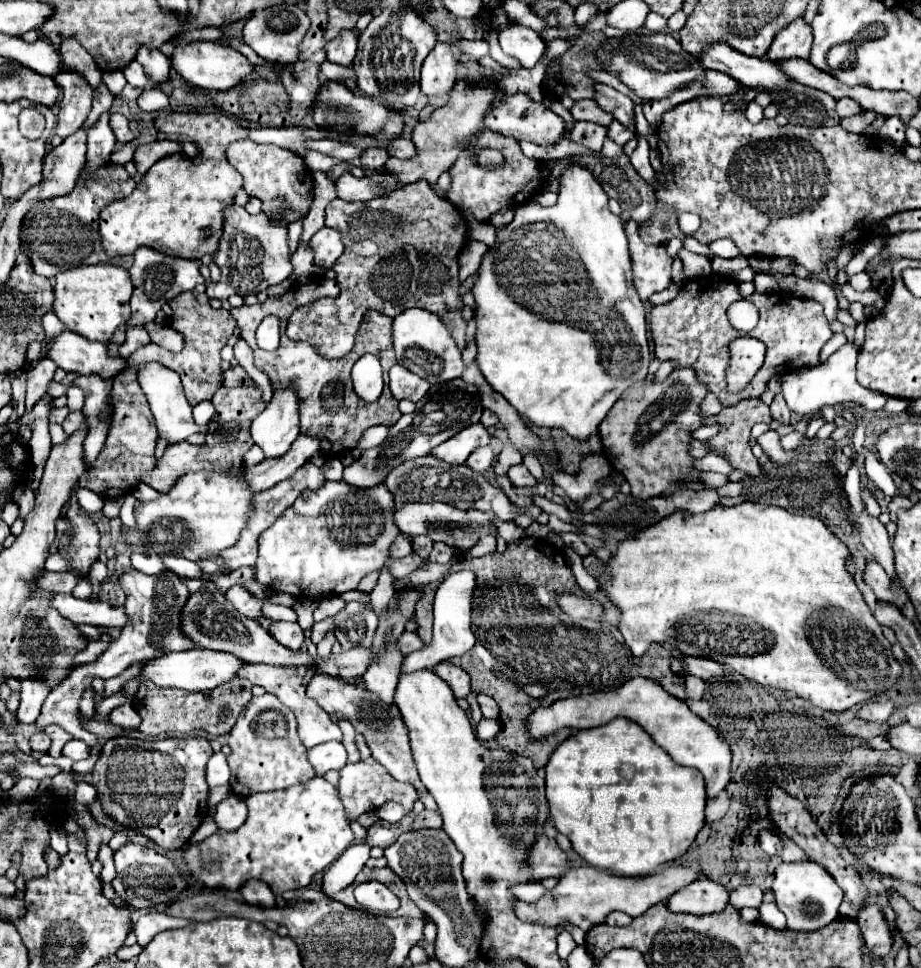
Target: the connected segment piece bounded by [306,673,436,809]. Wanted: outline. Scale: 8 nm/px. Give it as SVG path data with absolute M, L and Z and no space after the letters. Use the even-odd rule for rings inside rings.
M316 673L310 679L310 683L306 687L306 693L322 709L324 707L332 707L336 719L350 721L354 725L356 733L364 735L364 739L366 739L366 743L368 743L368 747L372 751L372 757L380 765L384 765L394 779L414 785L416 791L418 791L418 799L424 803L426 809L436 809L436 803L434 803L432 795L420 783L420 777L418 777L418 771L416 771L416 763L414 763L412 751L410 751L408 729L406 729L406 723L402 723L402 717L400 717L398 707L394 703L386 705L384 701L378 701L378 697L374 697L374 693L370 693L362 683L350 685L350 683L344 683L340 677L330 677L326 673Z

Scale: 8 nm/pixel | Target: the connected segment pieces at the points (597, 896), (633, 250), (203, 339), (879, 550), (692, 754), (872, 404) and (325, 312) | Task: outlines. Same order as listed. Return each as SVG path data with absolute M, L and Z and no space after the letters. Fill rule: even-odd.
M682 865L666 867L662 873L642 875L642 877L622 877L622 875L618 877L618 875L612 875L612 873L594 869L594 867L578 867L578 869L566 871L560 877L558 887L552 891L546 891L538 903L528 905L524 901L518 901L516 913L524 921L538 921L548 927L572 923L572 925L580 927L582 931L588 931L594 925L604 923L604 919L612 911L624 911L630 917L638 917L648 907L652 907L660 901L666 901L676 891L694 883L700 875L702 875L700 867L682 867Z
M626 221L634 285L642 301L650 295L664 291L672 283L672 257L666 253L664 245L646 245L640 237L640 227L636 221Z
M192 291L180 293L178 297L174 297L174 301L168 301L168 305L172 307L172 315L170 315L168 325L174 331L184 335L184 349L180 353L172 353L156 343L150 343L150 345L138 349L136 353L132 353L128 357L128 361L130 361L130 365L144 365L144 363L156 361L156 363L170 367L172 371L176 371L180 375L188 403L196 405L204 399L212 399L218 385L224 383L222 367L220 367L220 361L222 361L220 349L226 345L228 337L234 333L236 321L224 309L212 309L208 303L198 303L196 295Z
M848 511L848 517L852 521L860 523L860 537L862 537L862 545L866 547L866 551L886 569L886 573L890 575L892 585L896 585L896 571L894 571L894 553L892 553L892 545L890 545L890 537L884 529L884 525L870 517L866 511L862 511L862 515L858 519L852 517L852 513Z
M644 677L630 679L626 685L610 693L592 693L570 699L558 699L554 705L536 709L526 719L526 733L530 735L532 741L542 741L560 729L570 729L570 731L594 729L610 723L616 717L626 717L638 723L662 749L668 751L668 755L678 765L698 769L704 775L708 799L714 799L730 781L732 753L730 747L718 737L716 729L710 727L706 721L702 721L698 715L694 715L686 703L682 703L676 697L670 697L658 683Z
M846 343L834 355L830 355L830 359L826 363L786 373L784 381L782 381L782 393L784 393L784 399L790 407L790 411L794 411L802 417L810 417L810 415L818 413L824 405L838 405L838 403L840 405L856 403L868 411L882 409L886 405L888 397L882 393L874 393L856 381L856 357L858 357L858 347L854 343Z
M424 181L366 203L334 199L326 207L326 225L338 229L346 245L332 267L340 295L297 308L286 327L290 339L310 343L328 359L340 359L354 347L356 331L368 309L396 317L410 307L420 307L440 315L458 347L464 349L466 321L462 317L458 257L468 241L468 223L458 207L438 197Z

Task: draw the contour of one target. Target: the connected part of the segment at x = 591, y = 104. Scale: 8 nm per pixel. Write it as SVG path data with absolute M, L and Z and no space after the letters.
M594 99L576 101L574 107L570 109L570 113L576 121L592 121L592 123L598 123L598 125L604 125L604 127L608 127L614 119L610 113L600 109L600 105Z

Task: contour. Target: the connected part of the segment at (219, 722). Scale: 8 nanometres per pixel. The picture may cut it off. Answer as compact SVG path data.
M234 677L226 685L203 692L188 693L178 691L178 689L160 689L156 685L144 685L144 687L140 687L140 691L136 695L136 709L142 717L138 731L144 735L150 735L150 737L158 737L158 735L164 735L170 731L190 733L196 729L202 729L214 737L230 733L242 707L252 697L250 689L252 689L252 683L246 679L238 679L238 677Z

